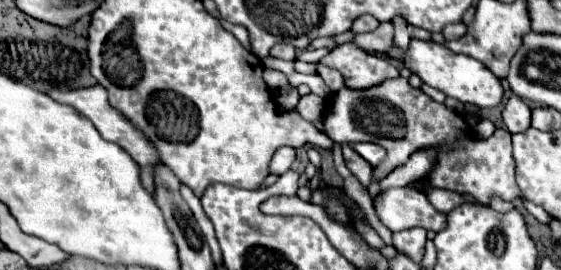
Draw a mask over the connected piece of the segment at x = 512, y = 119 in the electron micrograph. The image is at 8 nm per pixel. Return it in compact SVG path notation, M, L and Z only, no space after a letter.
M512 93L502 111L502 119L510 133L522 133L530 127L530 107L524 103L522 97Z

